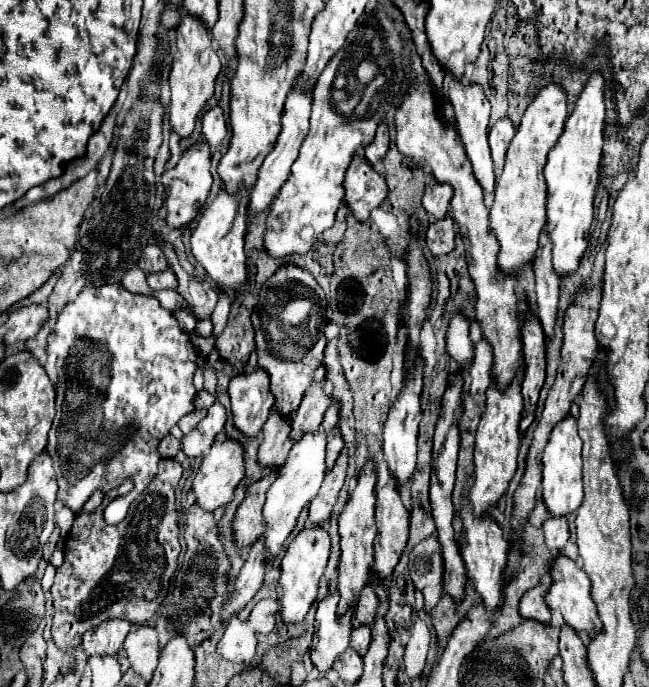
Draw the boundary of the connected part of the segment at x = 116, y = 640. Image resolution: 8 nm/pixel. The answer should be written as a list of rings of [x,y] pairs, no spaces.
[[[111,619],[107,623],[101,623],[93,631],[87,631],[83,635],[83,649],[87,657],[115,657],[129,633],[131,625],[121,619]]]

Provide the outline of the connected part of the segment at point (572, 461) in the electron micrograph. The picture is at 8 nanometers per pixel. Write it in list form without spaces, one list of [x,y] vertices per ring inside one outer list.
[[[567,415],[561,419],[549,437],[549,443],[543,451],[543,501],[551,515],[569,515],[583,503],[583,441],[577,433],[577,419]]]

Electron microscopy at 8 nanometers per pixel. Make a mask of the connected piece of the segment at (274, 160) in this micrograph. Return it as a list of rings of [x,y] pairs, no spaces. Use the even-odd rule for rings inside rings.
[[[293,85],[293,89],[289,91],[287,95],[287,101],[285,101],[285,111],[283,111],[283,129],[281,129],[281,135],[273,147],[273,151],[265,157],[261,169],[259,169],[259,179],[251,191],[251,201],[249,201],[249,209],[253,213],[261,213],[273,199],[275,195],[279,193],[281,185],[287,181],[287,175],[289,175],[289,167],[293,165],[293,161],[297,159],[299,155],[299,147],[303,143],[303,139],[307,137],[307,131],[309,131],[309,117],[311,117],[311,105],[313,105],[313,89],[307,89],[307,87],[301,87],[301,85]]]

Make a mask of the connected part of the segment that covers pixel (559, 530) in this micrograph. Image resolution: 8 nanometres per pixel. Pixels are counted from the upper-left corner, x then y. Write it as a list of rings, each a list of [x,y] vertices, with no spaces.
[[[549,517],[543,523],[543,531],[545,531],[545,545],[551,551],[559,551],[563,549],[563,545],[569,539],[569,527],[567,527],[567,517]]]

